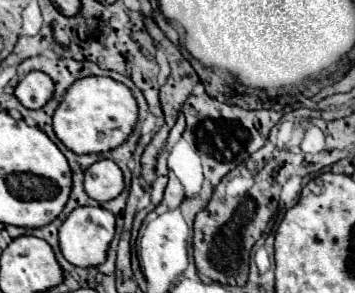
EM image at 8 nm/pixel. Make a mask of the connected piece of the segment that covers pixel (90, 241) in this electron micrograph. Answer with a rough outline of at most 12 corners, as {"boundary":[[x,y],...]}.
{"boundary":[[76,208],[60,226],[60,250],[80,268],[106,260],[116,218]]}

